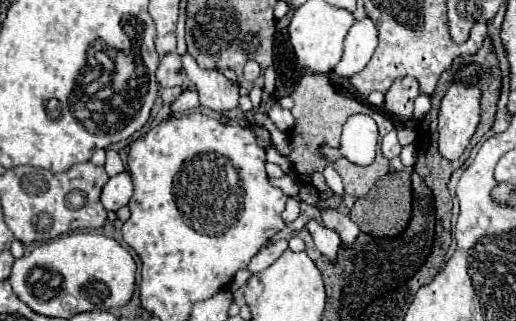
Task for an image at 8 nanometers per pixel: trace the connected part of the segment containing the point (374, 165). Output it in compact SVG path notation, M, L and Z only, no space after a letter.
M377 148L377 156L375 160L369 164L369 166L357 166L357 164L351 164L347 160L335 160L331 164L339 176L343 178L343 184L345 184L345 192L349 192L351 196L365 196L369 192L369 188L379 180L383 178L387 172L389 172L389 162L387 158L381 156L381 150Z

